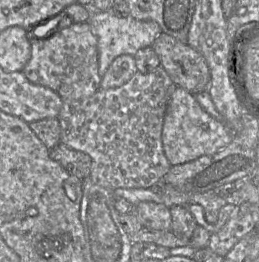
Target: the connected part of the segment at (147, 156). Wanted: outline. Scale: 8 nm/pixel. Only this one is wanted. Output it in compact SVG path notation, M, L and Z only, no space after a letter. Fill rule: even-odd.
M160 65L154 71L137 71L132 78L117 88L99 89L92 96L79 100L63 100L58 115L60 142L67 147L84 152L92 159L90 179L92 183L109 191L117 188L150 188L170 170L162 144L162 129L166 108L175 84Z

